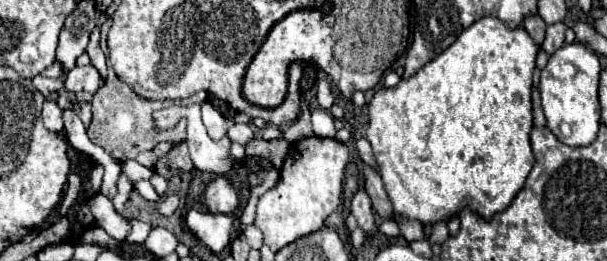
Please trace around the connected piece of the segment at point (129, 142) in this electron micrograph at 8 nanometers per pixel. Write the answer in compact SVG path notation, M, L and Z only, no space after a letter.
M108 62L108 75L105 84L93 94L93 120L91 126L87 128L87 134L91 138L93 144L101 146L109 156L113 156L119 162L127 162L129 158L135 158L139 152L143 150L153 150L159 142L163 142L163 138L157 138L157 134L153 132L153 124L151 124L151 112L171 106L171 104L181 104L181 106L191 106L193 102L203 102L207 98L205 92L193 94L189 98L183 100L145 100L139 98L127 84L123 84L117 74L115 74L112 66Z

